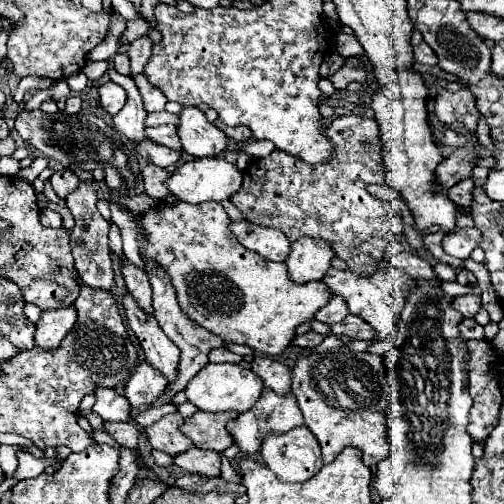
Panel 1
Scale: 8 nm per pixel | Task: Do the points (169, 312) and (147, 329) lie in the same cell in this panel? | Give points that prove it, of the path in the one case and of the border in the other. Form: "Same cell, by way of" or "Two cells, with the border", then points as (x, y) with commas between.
Two cells, with the border (154, 317), (161, 330), (167, 335), (167, 338), (170, 338), (180, 350), (180, 362), (176, 380), (171, 385), (168, 385)

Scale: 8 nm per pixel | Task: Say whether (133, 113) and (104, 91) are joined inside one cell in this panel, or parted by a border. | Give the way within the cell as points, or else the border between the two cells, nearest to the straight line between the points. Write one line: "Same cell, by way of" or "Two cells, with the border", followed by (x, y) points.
Two cells, with the border (111, 81), (127, 91), (127, 103), (120, 112), (113, 116)

